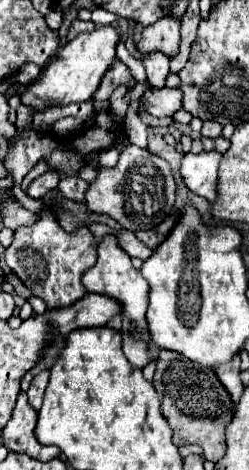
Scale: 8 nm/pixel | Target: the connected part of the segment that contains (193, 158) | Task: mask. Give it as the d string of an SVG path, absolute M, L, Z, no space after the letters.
M188 152L182 158L180 174L186 188L208 202L216 200L216 182L218 182L218 164L222 154L220 152Z

